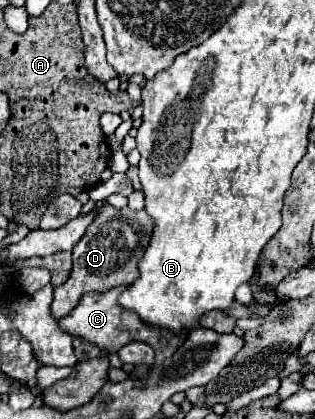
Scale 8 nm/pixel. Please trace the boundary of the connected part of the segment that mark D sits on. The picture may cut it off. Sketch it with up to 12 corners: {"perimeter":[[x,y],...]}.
{"perimeter":[[105,205],[73,249],[51,317],[83,293],[129,285],[149,243],[145,211]]}

